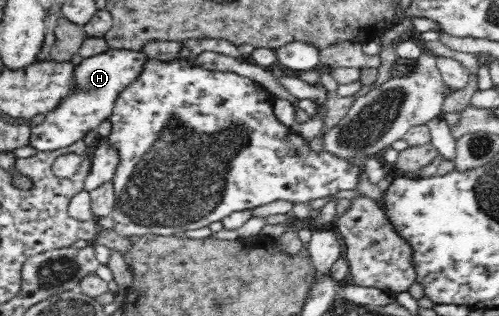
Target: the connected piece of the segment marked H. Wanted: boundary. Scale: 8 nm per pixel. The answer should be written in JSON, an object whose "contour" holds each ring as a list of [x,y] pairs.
{"contour":[[[109,49],[105,53],[86,57],[73,68],[73,89],[53,108],[51,112],[47,112],[45,119],[38,125],[32,127],[32,133],[29,139],[29,145],[38,149],[39,152],[55,151],[61,148],[69,148],[79,141],[83,141],[87,137],[87,133],[99,129],[101,123],[110,121],[115,109],[115,103],[119,99],[119,95],[137,81],[137,77],[141,77],[143,69],[145,69],[145,61],[150,57],[145,52],[131,51],[128,49]]]}

